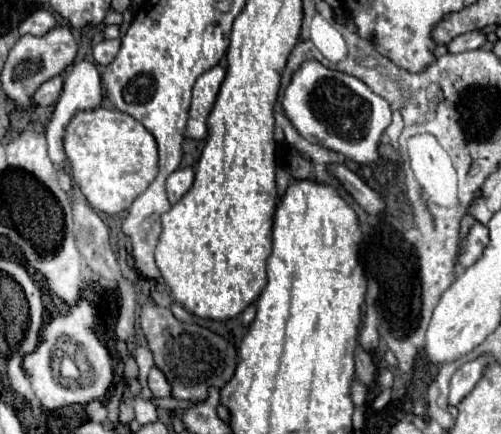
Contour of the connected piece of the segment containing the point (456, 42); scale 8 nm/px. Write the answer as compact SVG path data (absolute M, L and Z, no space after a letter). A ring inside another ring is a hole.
M471 31L471 33L463 33L457 39L453 39L447 45L449 53L461 53L461 51L469 51L469 49L479 49L485 43L485 35L481 35L479 31Z

